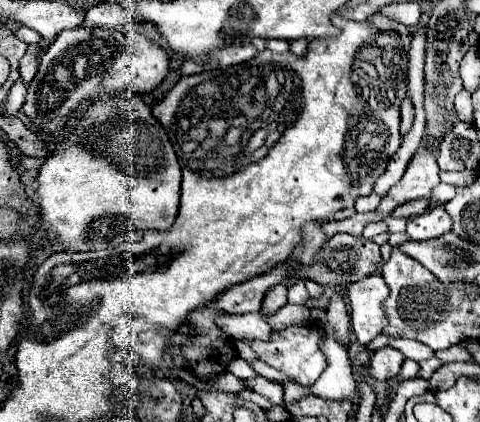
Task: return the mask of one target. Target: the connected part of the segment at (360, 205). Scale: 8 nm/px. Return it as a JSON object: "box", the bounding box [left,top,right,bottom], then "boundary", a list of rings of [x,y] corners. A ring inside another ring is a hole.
{"box":[356,193,380,213],"boundary":[[[370,193],[368,197],[360,197],[356,201],[356,211],[358,213],[370,213],[370,211],[374,211],[378,207],[378,203],[380,203],[380,197],[376,193]]]}

